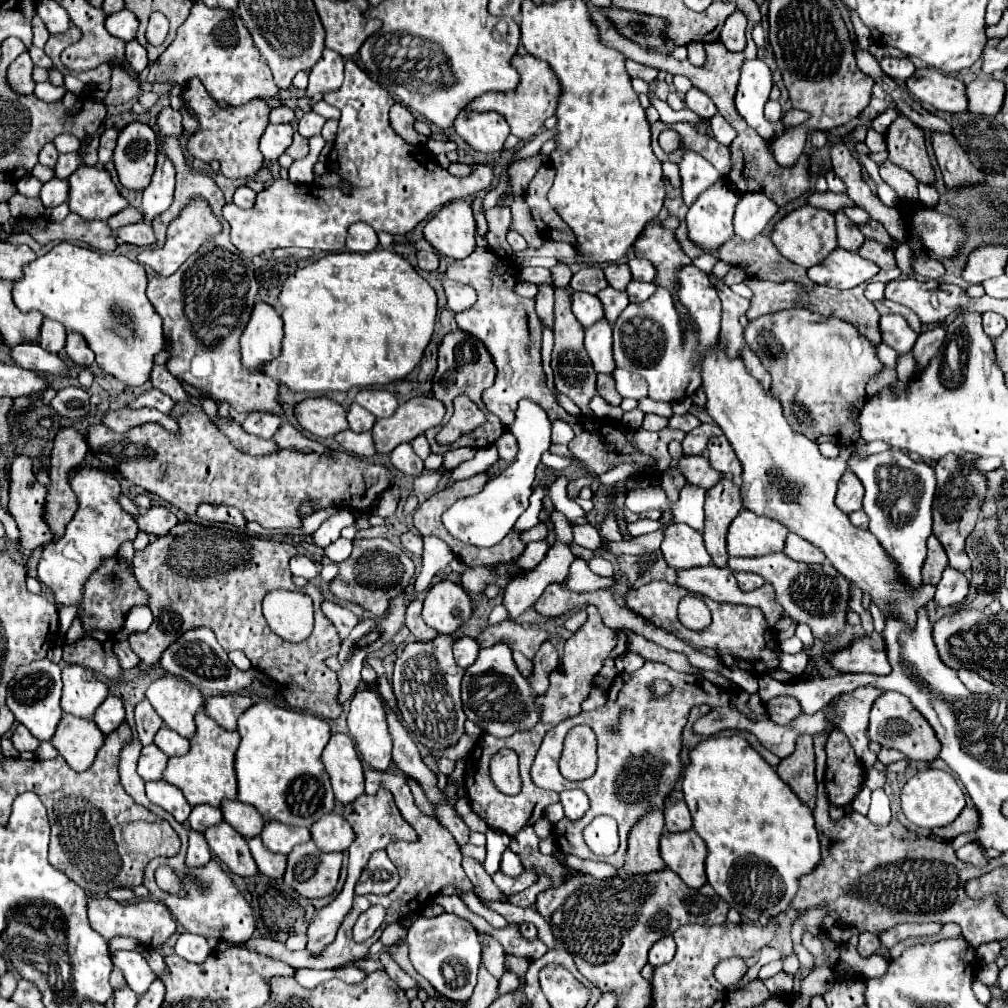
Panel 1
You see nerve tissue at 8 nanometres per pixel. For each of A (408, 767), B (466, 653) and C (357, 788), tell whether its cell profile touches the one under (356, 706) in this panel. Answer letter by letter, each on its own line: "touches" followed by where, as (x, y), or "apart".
A: touches (388, 731)
B: apart
C: touches (356, 750)

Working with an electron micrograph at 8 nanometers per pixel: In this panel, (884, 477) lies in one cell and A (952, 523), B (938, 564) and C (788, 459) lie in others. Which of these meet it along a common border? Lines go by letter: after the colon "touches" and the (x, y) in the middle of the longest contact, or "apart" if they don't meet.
A: touches (933, 498)
B: touches (925, 558)
C: touches (893, 562)

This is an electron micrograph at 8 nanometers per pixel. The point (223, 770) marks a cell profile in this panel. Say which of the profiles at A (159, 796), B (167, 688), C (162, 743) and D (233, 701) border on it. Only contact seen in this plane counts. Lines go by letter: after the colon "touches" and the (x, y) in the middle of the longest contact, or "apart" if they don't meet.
A: touches (179, 790)
B: touches (195, 725)
C: touches (182, 754)
D: touches (217, 723)

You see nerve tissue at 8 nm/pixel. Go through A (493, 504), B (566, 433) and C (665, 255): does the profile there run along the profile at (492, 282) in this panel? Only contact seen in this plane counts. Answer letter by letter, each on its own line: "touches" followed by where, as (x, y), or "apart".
A: touches (532, 401)
B: touches (569, 426)
C: apart

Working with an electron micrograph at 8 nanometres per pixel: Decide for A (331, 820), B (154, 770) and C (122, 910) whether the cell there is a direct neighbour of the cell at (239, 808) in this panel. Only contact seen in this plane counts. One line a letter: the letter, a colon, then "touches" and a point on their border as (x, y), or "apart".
A: apart
B: apart
C: apart

